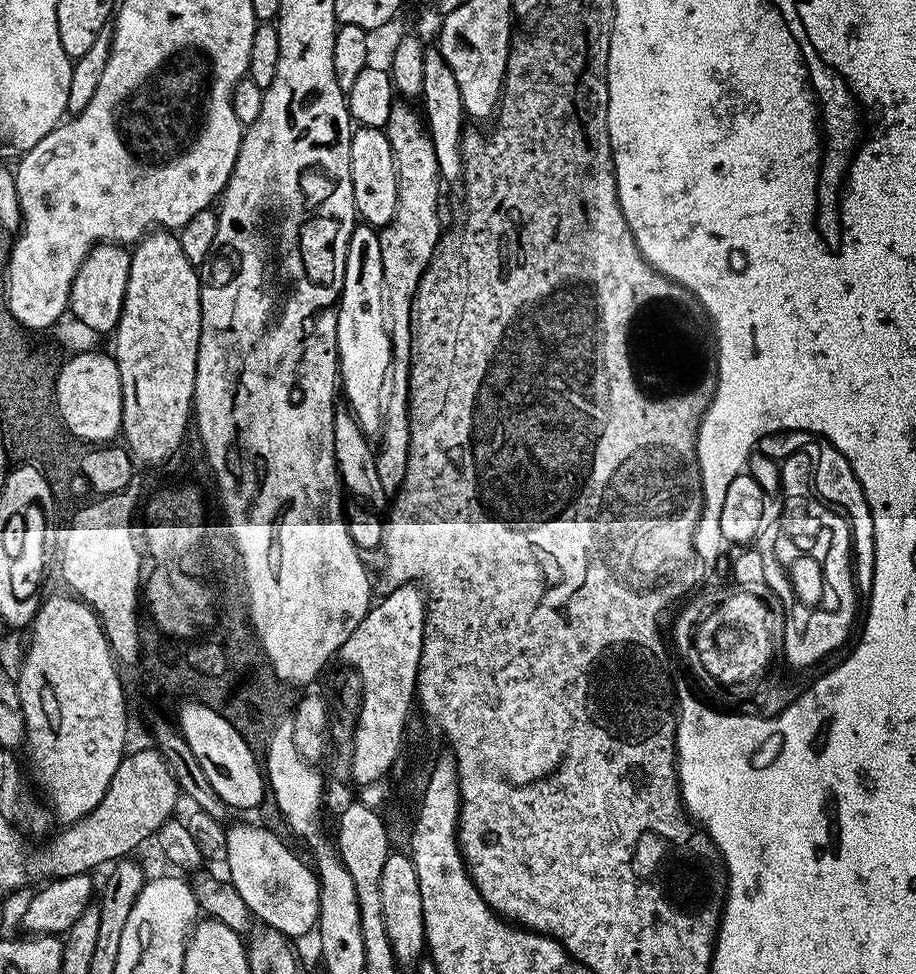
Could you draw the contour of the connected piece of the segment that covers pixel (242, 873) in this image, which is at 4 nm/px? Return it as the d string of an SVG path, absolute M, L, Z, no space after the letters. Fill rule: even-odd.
M236 824L224 833L226 858L228 859L227 879L236 887L238 894L242 894L242 902L246 902L249 913L261 925L278 930L289 938L304 936L311 928L313 931L320 922L320 881L316 879L315 871L309 865L307 868L284 845L285 841L281 837L275 836L268 828L252 824Z

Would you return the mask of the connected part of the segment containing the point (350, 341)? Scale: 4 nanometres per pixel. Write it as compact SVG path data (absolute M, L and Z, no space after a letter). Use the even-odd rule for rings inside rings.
M357 223L350 234L344 263L344 281L336 310L336 355L338 357L338 384L342 396L348 399L347 407L355 416L365 434L376 434L382 423L380 418L380 391L388 373L392 357L392 339L388 337L386 323L386 297L384 294L384 271L382 270L382 246L379 231L373 225Z

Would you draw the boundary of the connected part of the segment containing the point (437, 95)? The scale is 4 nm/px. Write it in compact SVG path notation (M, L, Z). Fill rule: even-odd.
M425 47L422 66L422 116L426 121L428 137L434 146L434 154L438 158L440 179L445 185L459 185L464 179L464 156L460 153L460 146L466 135L466 113L462 106L462 94L458 90L458 78L454 78L454 70L450 70L446 58L442 58L439 47Z

